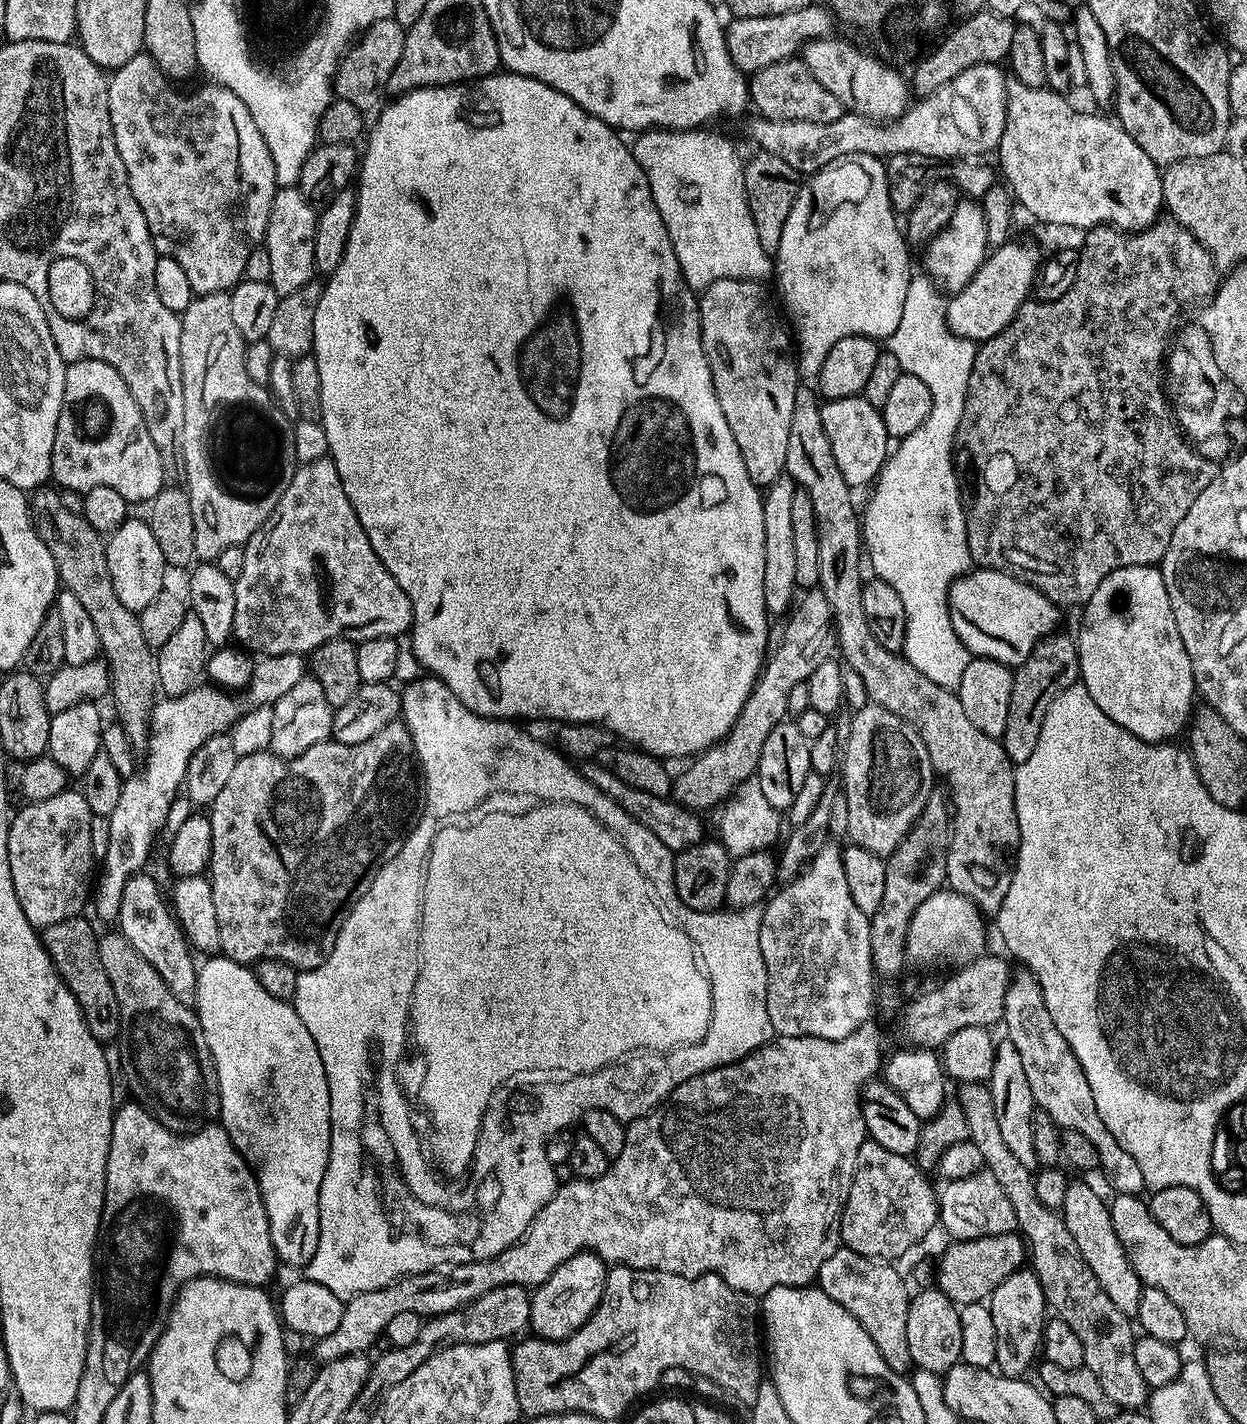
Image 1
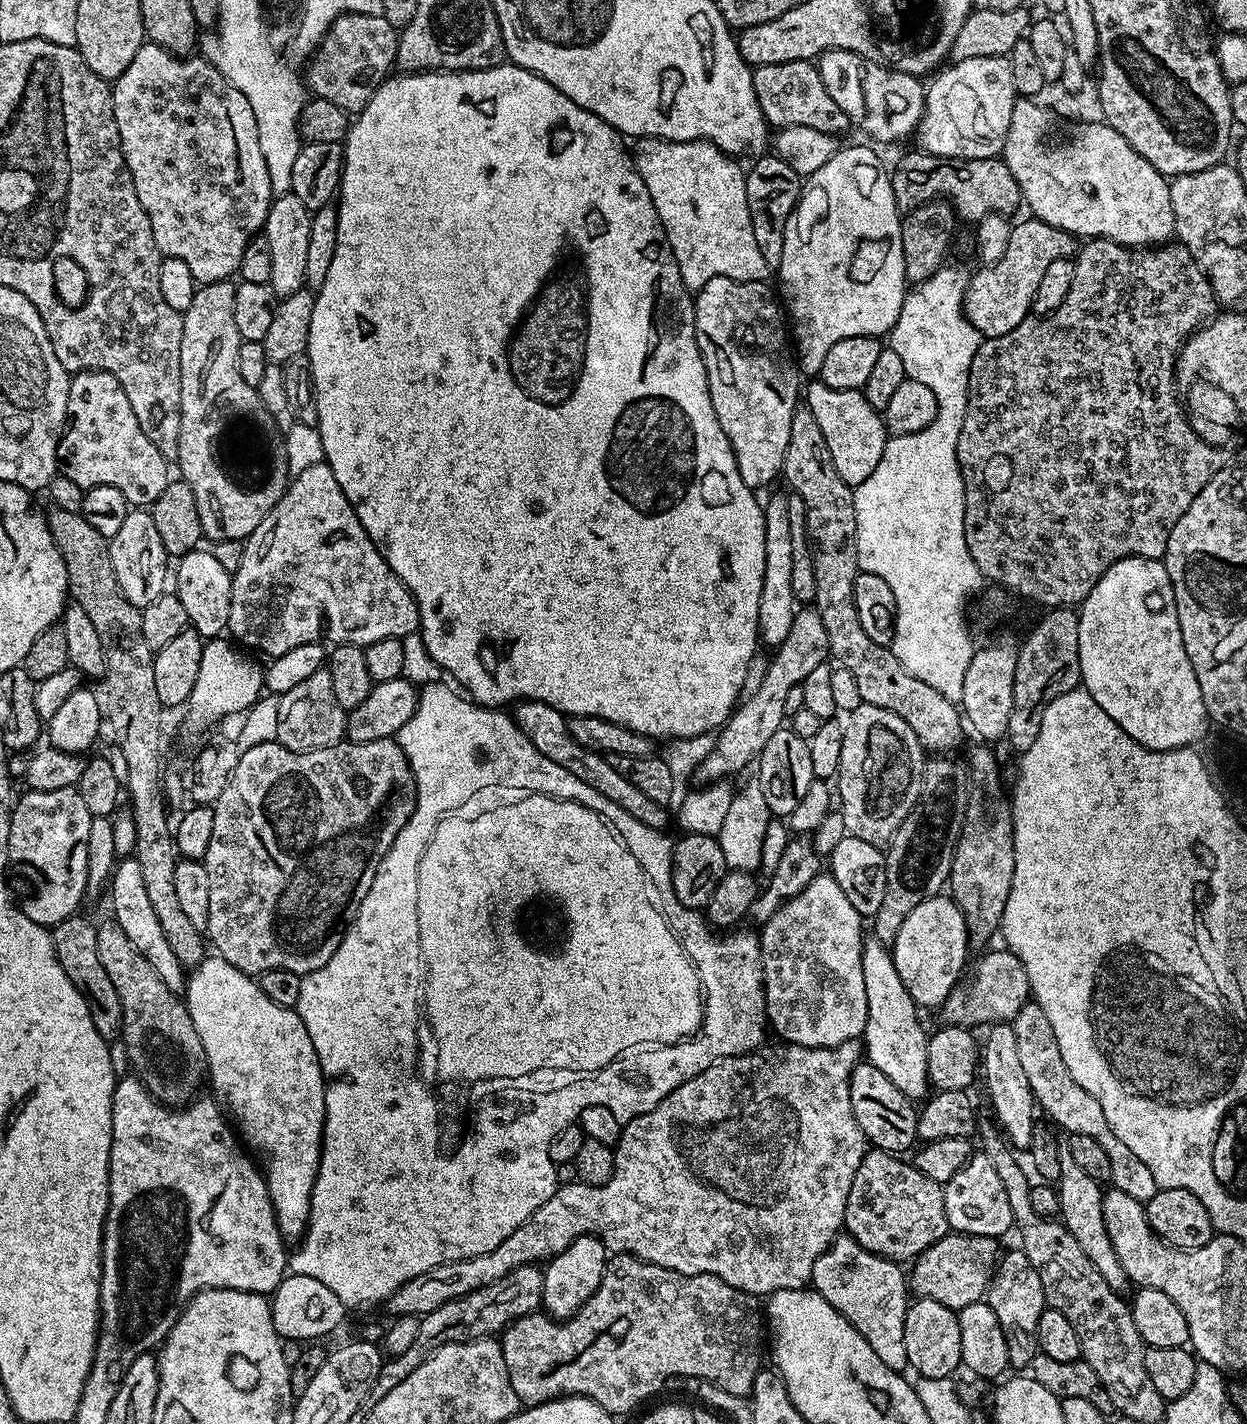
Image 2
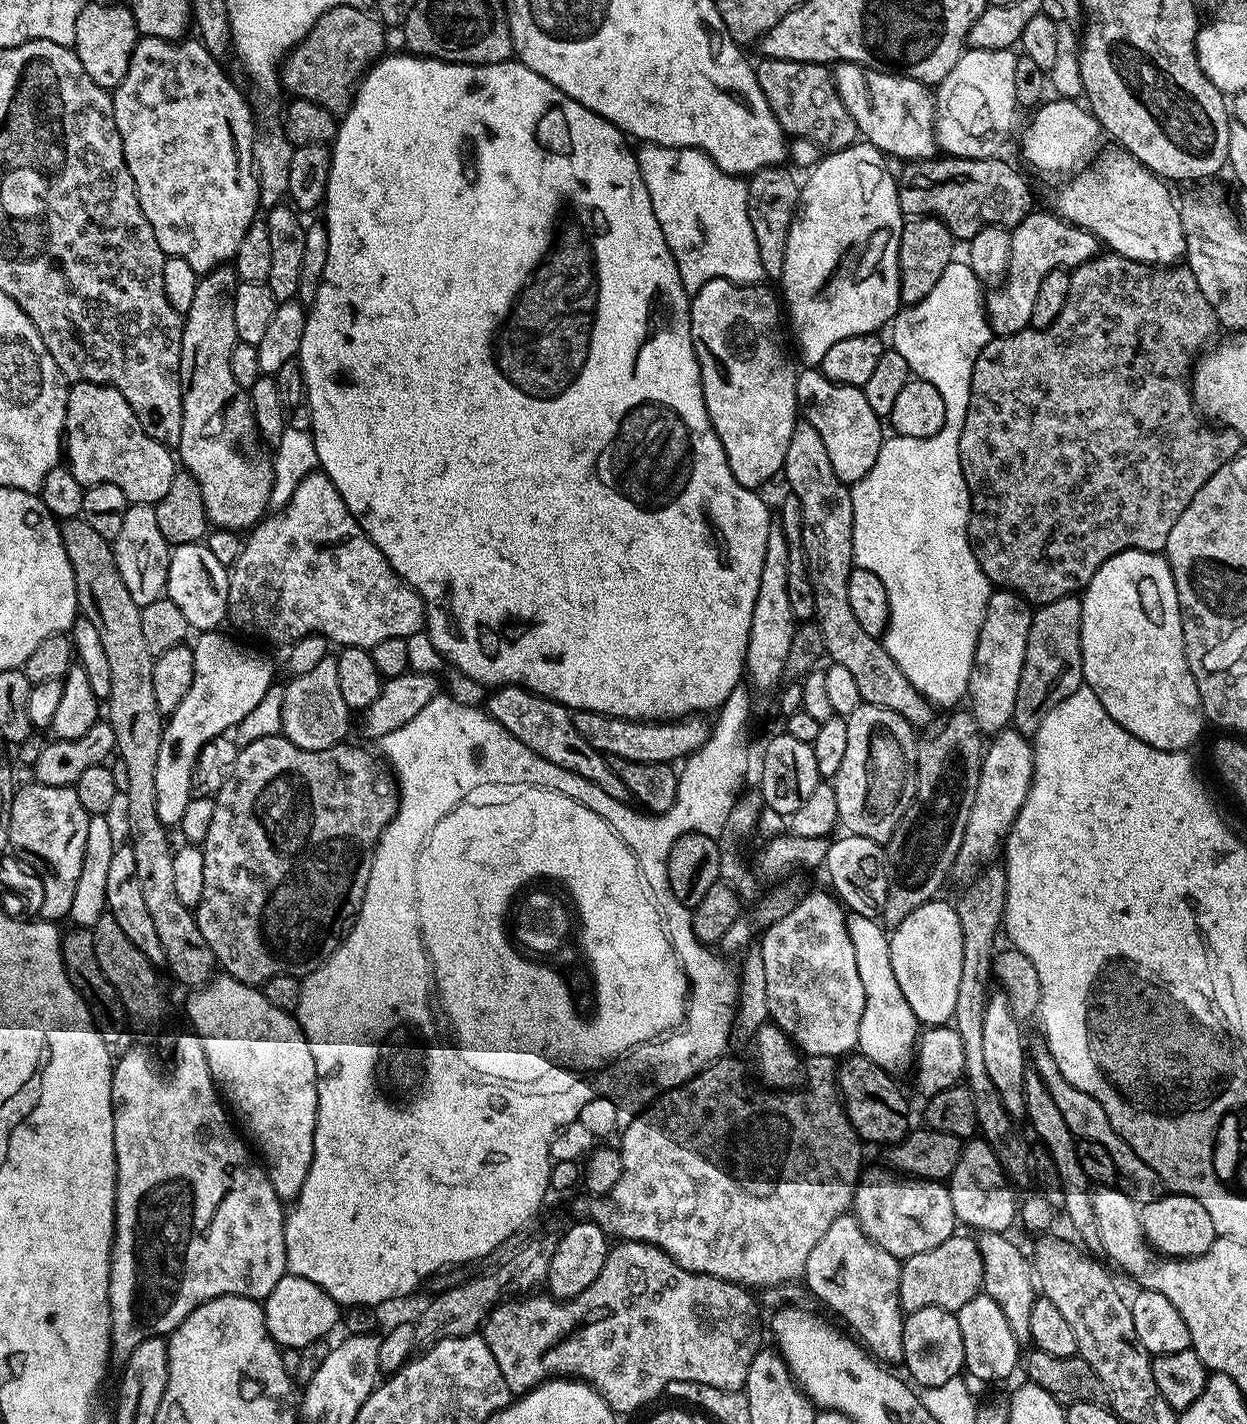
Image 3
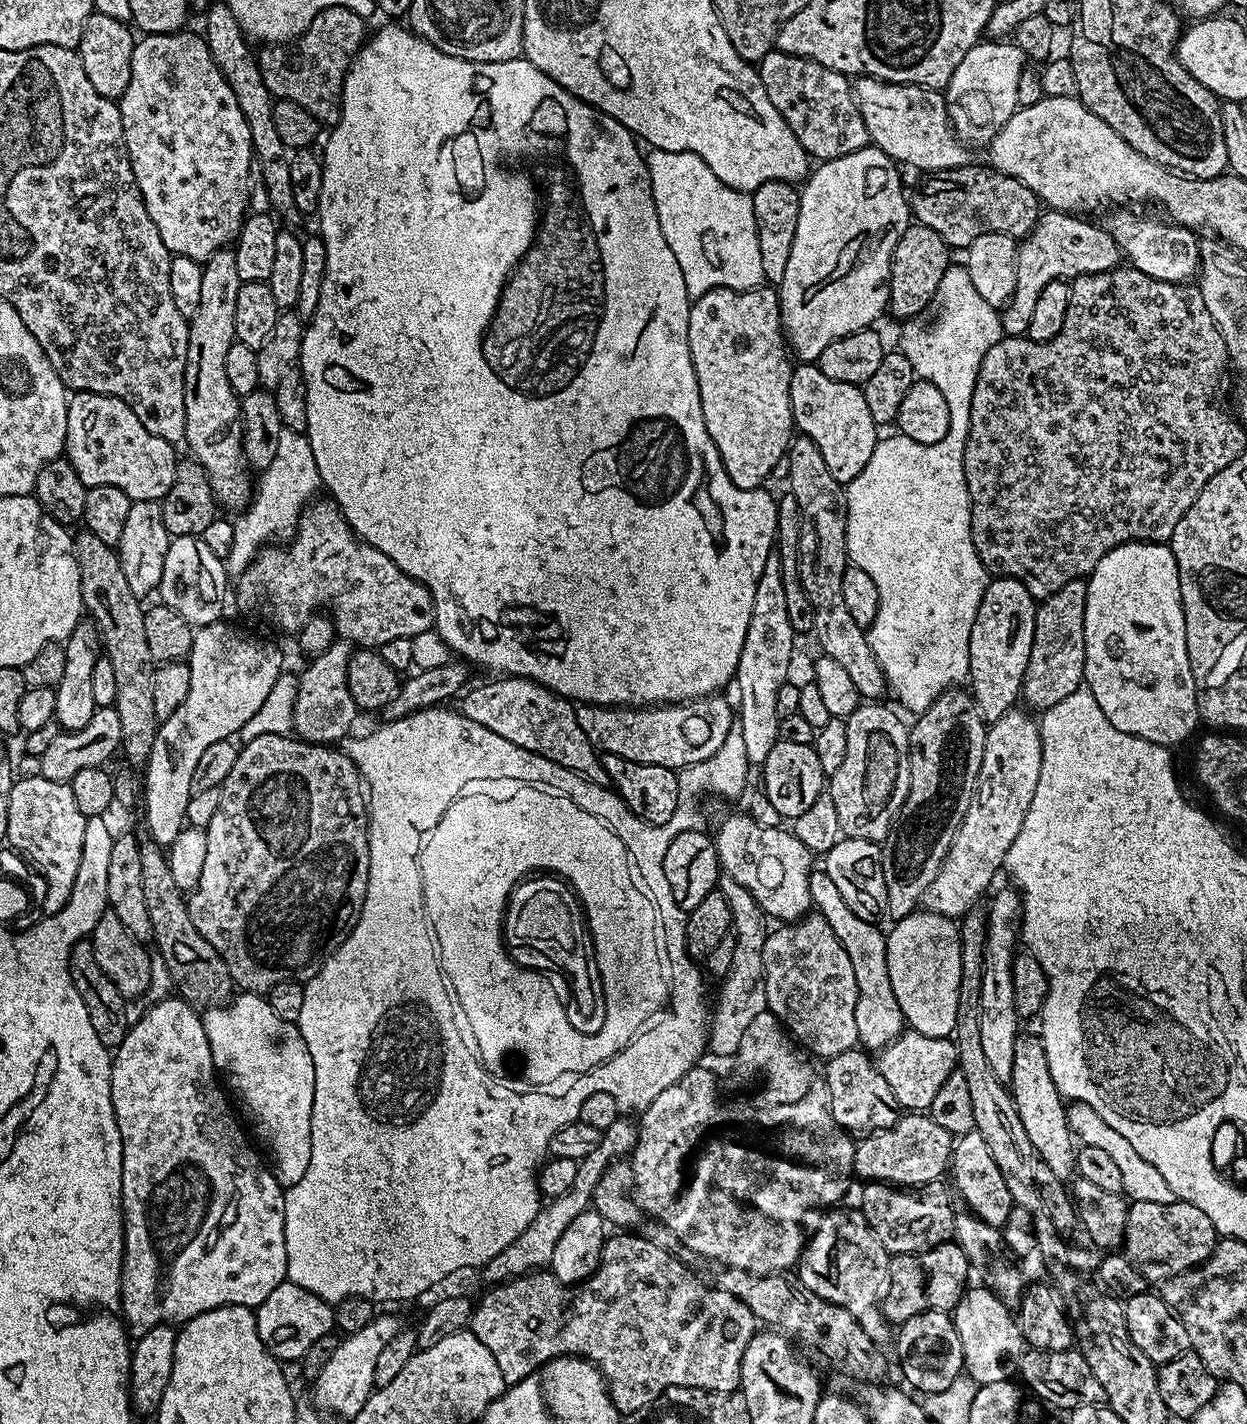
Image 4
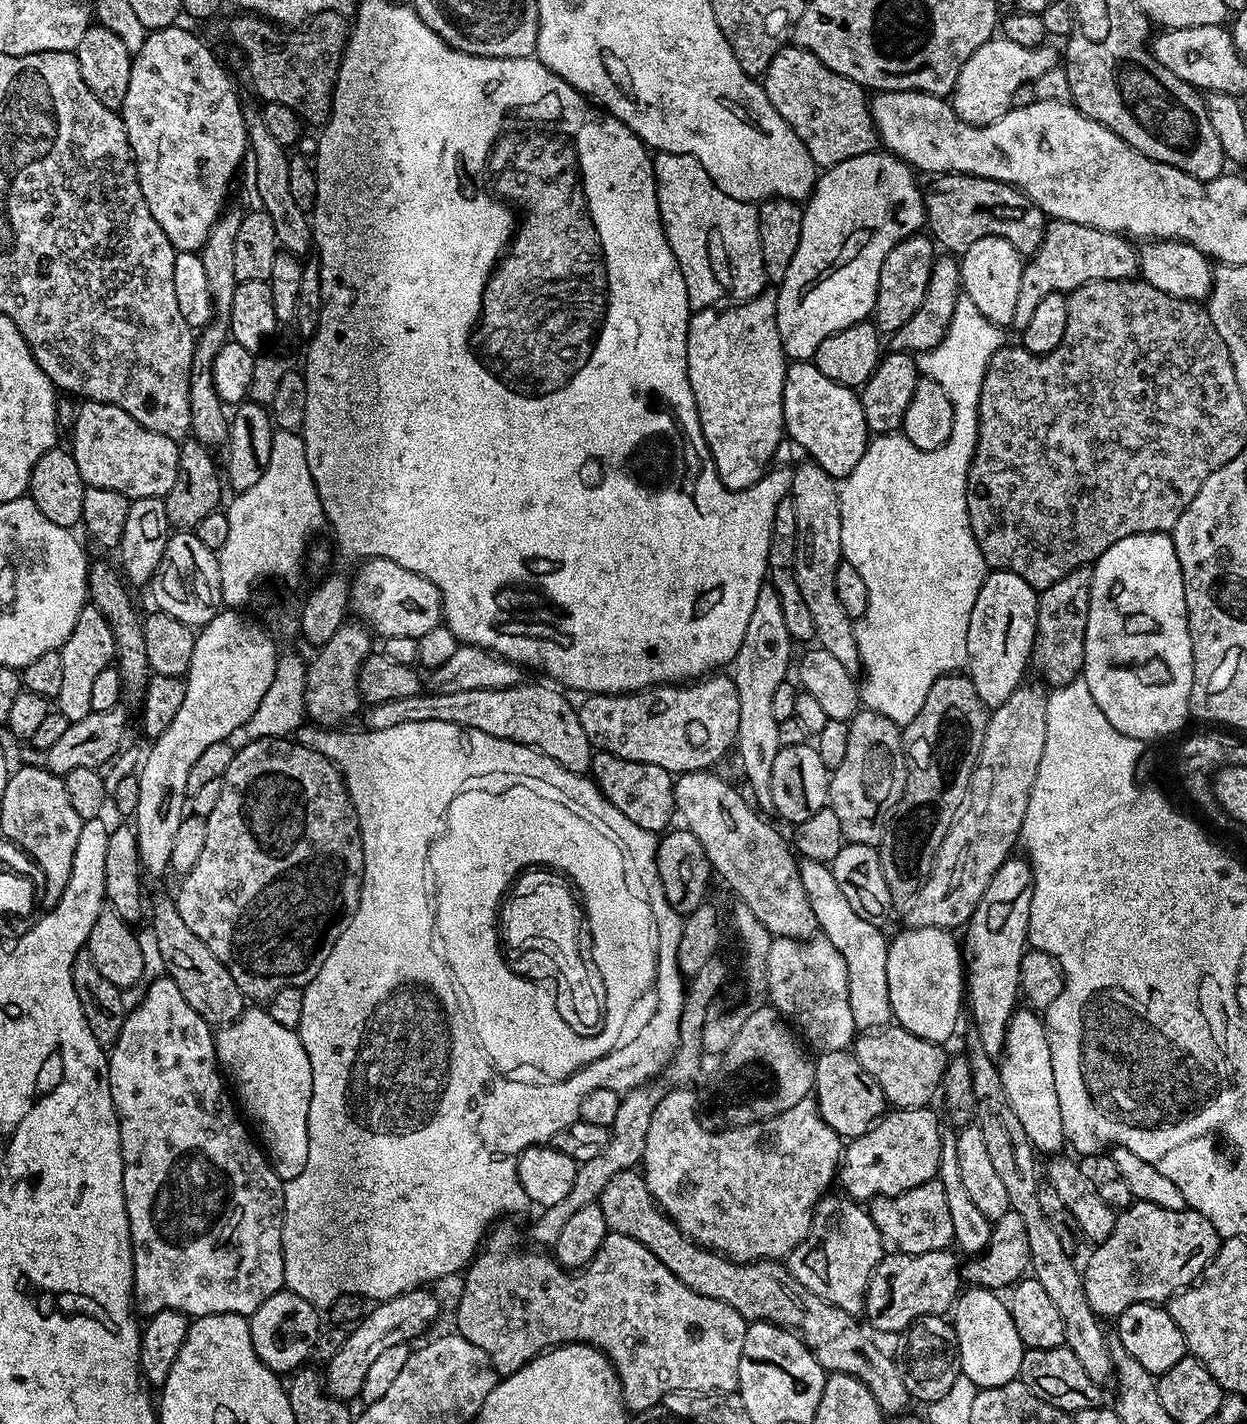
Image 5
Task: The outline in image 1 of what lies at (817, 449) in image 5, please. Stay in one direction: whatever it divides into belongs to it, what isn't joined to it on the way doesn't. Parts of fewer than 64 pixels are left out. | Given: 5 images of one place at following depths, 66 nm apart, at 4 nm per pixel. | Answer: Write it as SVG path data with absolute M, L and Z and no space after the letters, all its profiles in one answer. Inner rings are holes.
M859 395L824 400L820 413L826 438L830 438L830 450L834 450L834 462L838 462L838 470L842 470L842 478L846 478L849 488L859 490L863 484L871 485L890 455L890 437L880 417L880 409Z

